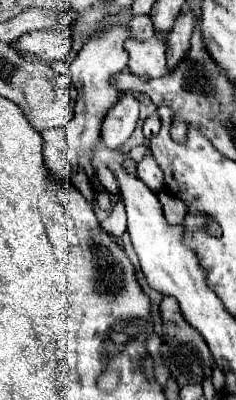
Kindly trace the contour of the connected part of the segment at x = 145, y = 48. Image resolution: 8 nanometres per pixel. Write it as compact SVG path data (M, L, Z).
M155 32L147 40L135 40L127 38L125 42L127 52L129 52L129 72L139 76L139 78L161 78L163 74L169 72L167 62L165 62L165 50L167 42L163 34Z

